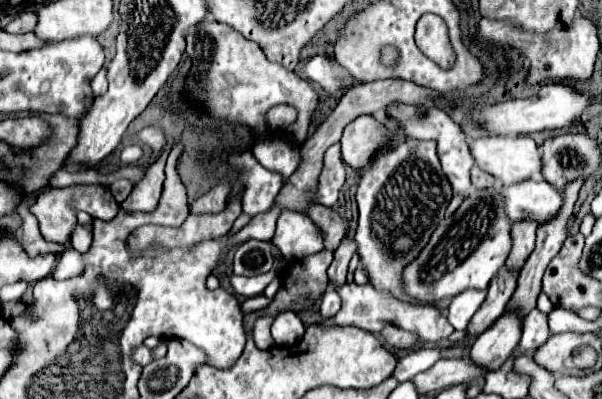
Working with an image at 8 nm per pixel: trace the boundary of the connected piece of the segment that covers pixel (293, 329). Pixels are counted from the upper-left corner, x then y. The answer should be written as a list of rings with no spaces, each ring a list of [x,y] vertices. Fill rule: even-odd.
[[[286,311],[274,318],[274,328],[270,332],[276,344],[296,344],[304,336],[304,326],[297,313]]]

